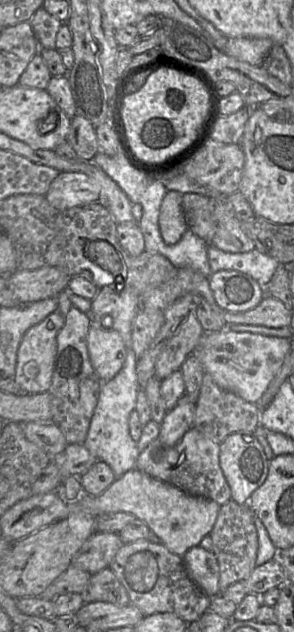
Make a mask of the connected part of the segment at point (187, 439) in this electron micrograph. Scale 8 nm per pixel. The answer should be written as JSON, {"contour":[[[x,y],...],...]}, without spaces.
{"contour":[[[191,427],[174,446],[153,440],[138,455],[135,469],[169,483],[187,494],[212,499],[220,506],[231,500],[230,487],[219,464],[220,444]]]}

